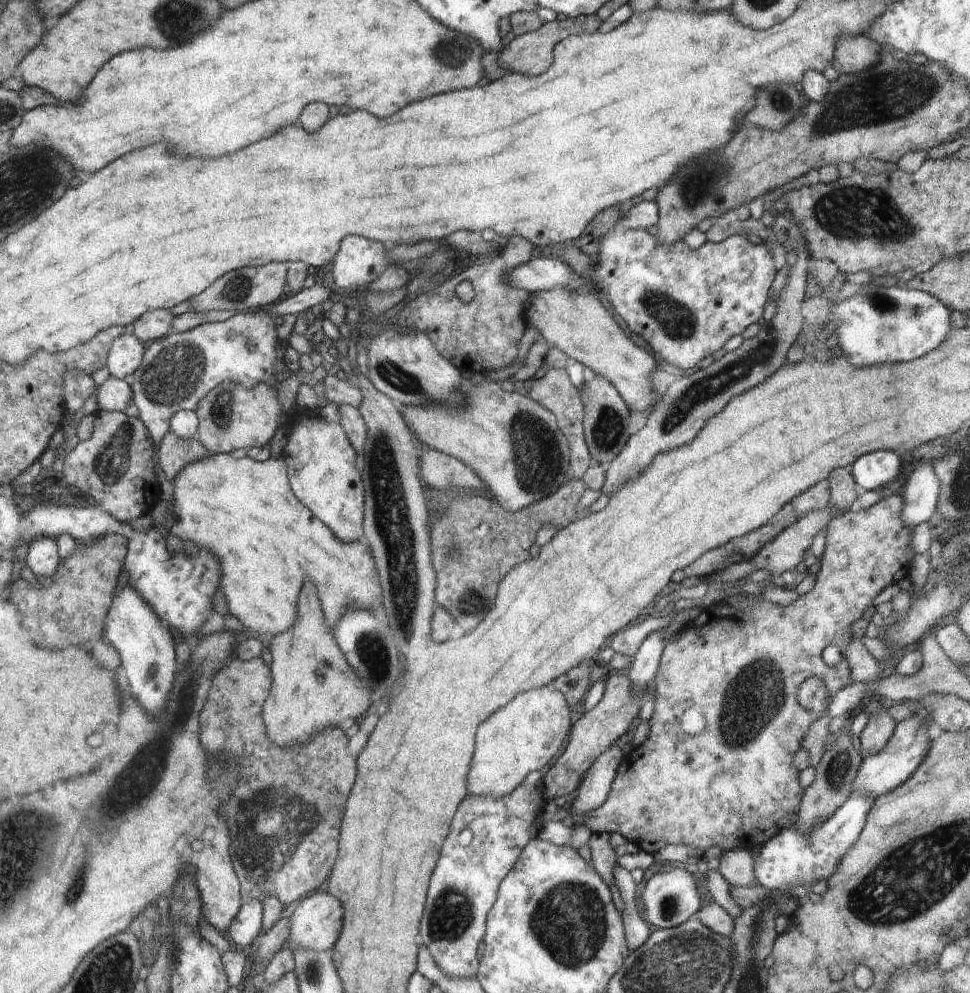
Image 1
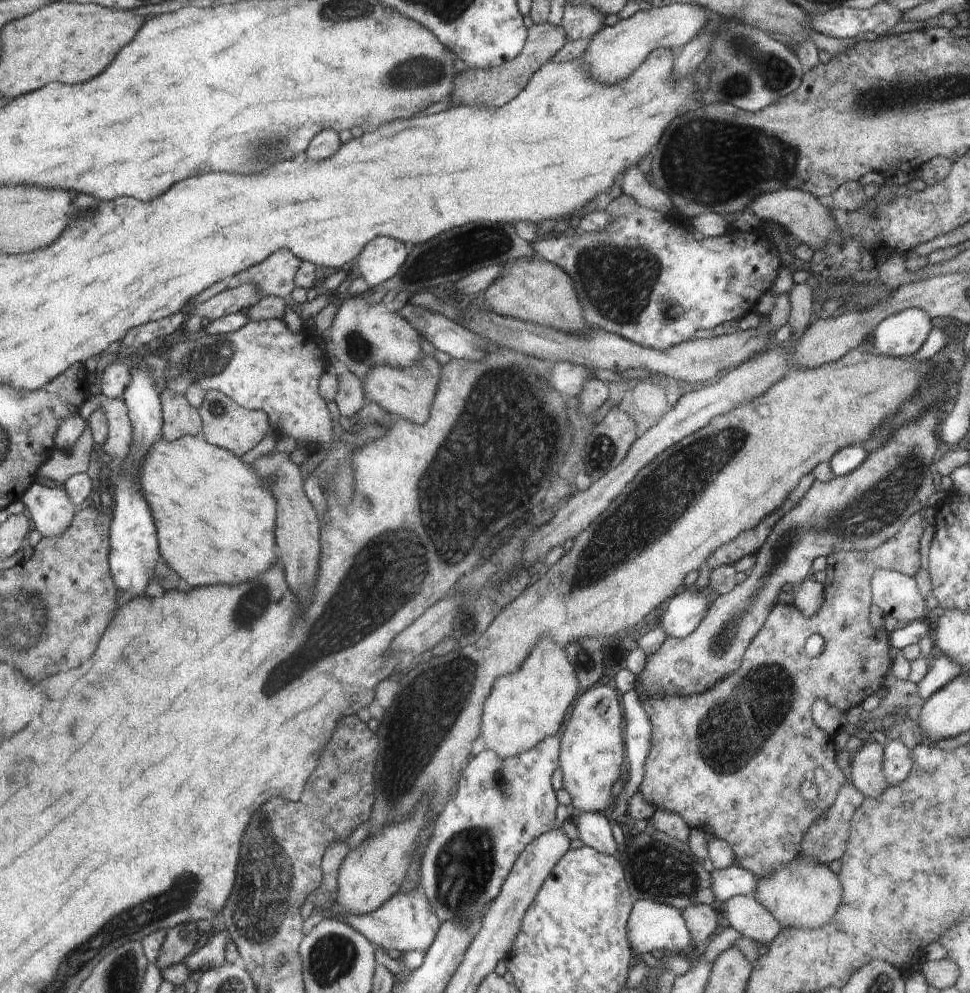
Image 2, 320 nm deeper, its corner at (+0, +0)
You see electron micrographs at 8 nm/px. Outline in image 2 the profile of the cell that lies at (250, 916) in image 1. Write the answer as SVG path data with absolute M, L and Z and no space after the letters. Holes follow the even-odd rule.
M223 928L213 930L207 935L207 943L194 951L184 960L184 964L191 970L193 977L210 966L223 965L226 960L224 957L224 947L228 940L228 934L223 933Z

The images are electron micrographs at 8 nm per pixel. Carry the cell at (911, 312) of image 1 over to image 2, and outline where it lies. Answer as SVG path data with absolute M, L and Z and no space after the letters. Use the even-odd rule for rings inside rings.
M906 309L882 319L872 334L873 345L888 357L910 357L922 348L933 328L926 311Z

